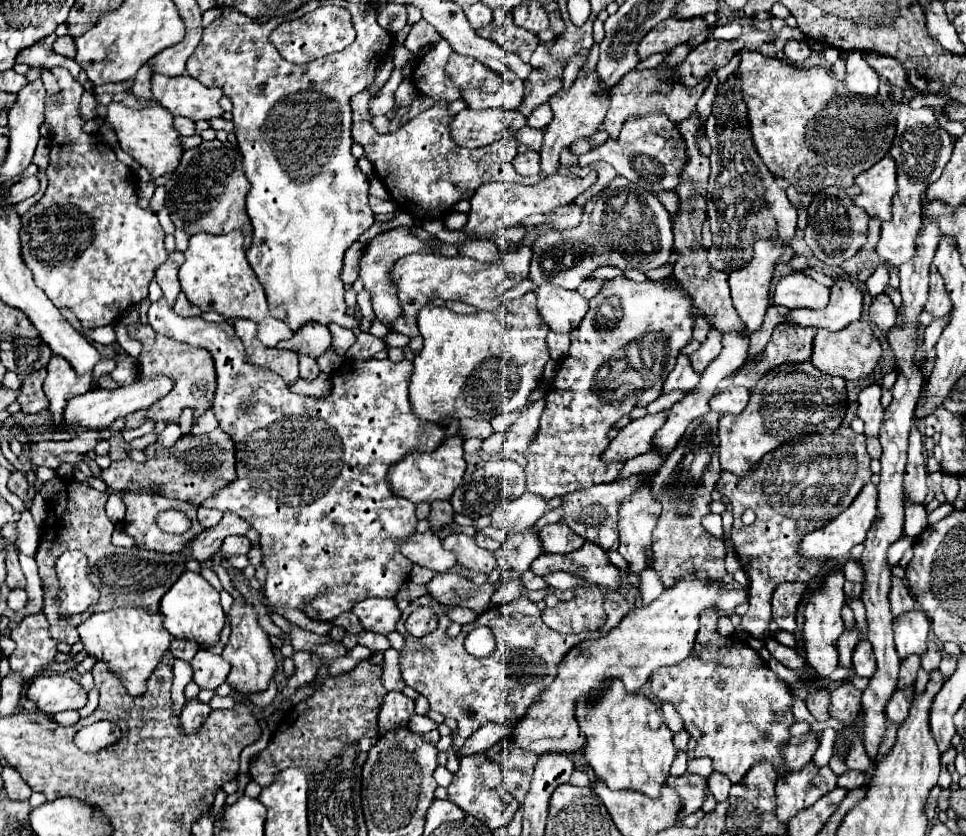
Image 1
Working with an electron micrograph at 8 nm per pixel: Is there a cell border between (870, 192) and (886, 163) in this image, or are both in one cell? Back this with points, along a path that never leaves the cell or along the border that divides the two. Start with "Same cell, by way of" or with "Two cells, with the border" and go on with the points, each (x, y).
Same cell, by way of (877, 190)

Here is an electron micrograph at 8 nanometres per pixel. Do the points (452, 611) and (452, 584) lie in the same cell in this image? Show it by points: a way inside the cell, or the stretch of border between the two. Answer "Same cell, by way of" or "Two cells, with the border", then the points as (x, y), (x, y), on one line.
Two cells, with the border (445, 606), (458, 605), (461, 607), (466, 607), (467, 609), (472, 609), (472, 612), (478, 614)

